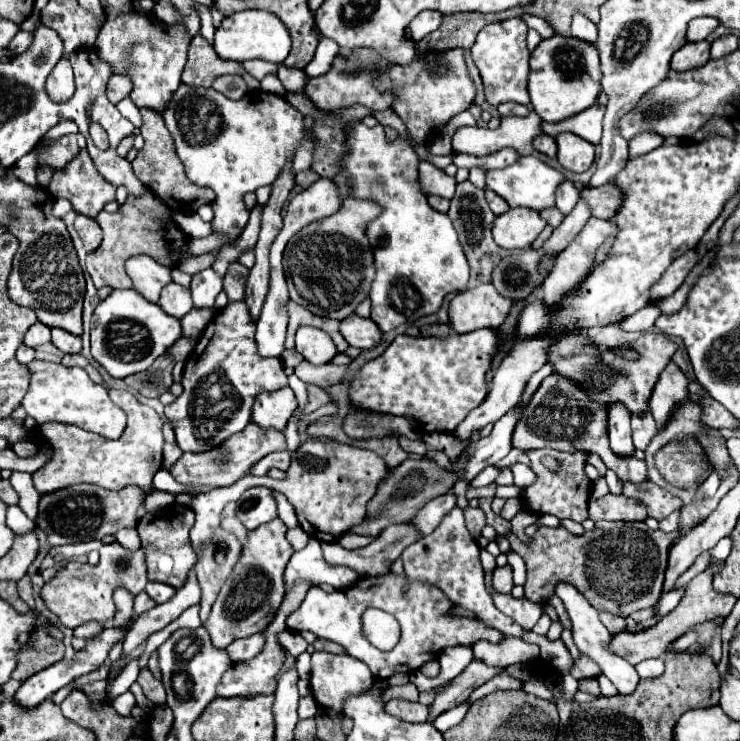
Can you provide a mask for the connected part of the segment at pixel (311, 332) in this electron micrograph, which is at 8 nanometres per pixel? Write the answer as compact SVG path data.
M301 326L297 330L295 348L311 364L327 364L337 354L329 334L315 326Z

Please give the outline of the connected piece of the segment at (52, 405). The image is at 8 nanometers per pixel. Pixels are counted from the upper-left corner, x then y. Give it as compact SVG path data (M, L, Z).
M33 360L29 362L31 384L23 398L25 412L35 418L37 424L63 422L73 424L89 432L97 432L105 438L119 438L125 428L125 414L115 406L107 394L107 388L95 384L83 368L67 368L55 362Z

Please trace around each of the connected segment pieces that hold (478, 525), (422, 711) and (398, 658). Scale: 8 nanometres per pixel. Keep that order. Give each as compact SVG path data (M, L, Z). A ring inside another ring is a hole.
M465 508L465 522L467 522L467 528L471 532L473 538L479 538L481 536L481 530L485 526L485 514L481 508Z
M389 700L385 710L393 716L399 716L407 722L425 722L429 714L429 706L419 704L419 702L409 702L409 700Z
M389 572L383 576L361 578L355 586L351 586L347 590L337 590L333 594L327 594L321 588L313 586L307 592L305 600L301 602L299 610L289 614L287 628L295 630L295 632L309 630L309 632L317 634L319 638L341 644L347 650L347 654L351 654L357 660L363 660L371 668L373 674L379 674L379 670L383 670L383 668L397 670L403 664L409 666L409 670L417 670L425 662L435 660L437 652L441 652L445 646L457 646L457 644L471 646L481 638L489 640L489 642L499 642L503 638L501 632L485 626L477 618L471 620L471 618L449 616L447 612L451 610L453 604L435 586L415 582L409 586L407 592L403 592L405 582L407 582L405 576L395 576L393 572ZM367 608L379 608L397 618L397 622L401 626L401 640L393 650L383 652L383 650L375 648L365 638L365 634L361 630L361 616Z

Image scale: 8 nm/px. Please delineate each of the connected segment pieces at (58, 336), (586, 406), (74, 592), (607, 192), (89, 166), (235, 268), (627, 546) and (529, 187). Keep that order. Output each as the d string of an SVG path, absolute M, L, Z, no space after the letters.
M53 328L53 336L51 336L53 344L63 350L65 354L77 354L81 352L81 338L75 336L75 334L67 334L67 330L59 330L59 328Z
M551 374L547 376L539 390L533 394L531 402L527 404L521 422L513 432L513 446L523 450L533 448L553 448L559 452L567 450L587 450L587 454L599 454L601 460L617 472L617 476L625 482L641 482L647 480L647 468L643 460L631 458L615 458L609 446L609 432L607 432L607 410L601 402L591 400L591 394L581 388L573 378Z
M103 544L99 552L101 552L101 558L99 558L97 566L69 562L41 590L41 596L43 596L45 604L49 606L49 610L55 612L59 622L67 628L77 628L79 624L89 622L89 620L107 624L115 614L115 604L113 604L113 596L111 596L113 590L117 586L125 586L129 592L139 594L145 588L145 584L149 582L143 550L131 554L131 552L123 550L119 544Z
M603 184L599 188L585 188L583 198L591 206L591 214L595 218L611 220L617 216L621 204L623 204L623 192L617 184Z
M79 150L63 170L53 174L49 190L57 198L67 198L77 214L91 218L95 218L107 202L113 202L117 192L117 188L97 172L87 150Z
M233 262L229 266L229 272L225 274L225 292L227 292L227 296L245 296L247 274L249 274L249 270L239 262Z
M595 522L595 528L585 532L583 536L571 534L567 528L547 528L539 526L537 534L533 536L535 542L531 546L523 544L515 534L507 534L511 548L519 552L527 564L527 582L525 582L525 596L533 602L547 600L553 596L553 588L559 580L573 584L597 610L609 612L615 616L629 616L635 610L651 608L657 604L663 588L663 574L667 568L667 556L675 534L665 534L661 530L651 530L645 522Z
M521 156L515 164L501 170L487 170L487 186L493 192L497 192L501 198L505 198L511 208L525 206L539 212L555 206L555 192L557 192L557 186L563 182L563 178L565 176L559 170L551 168L549 164L545 164L535 156Z

